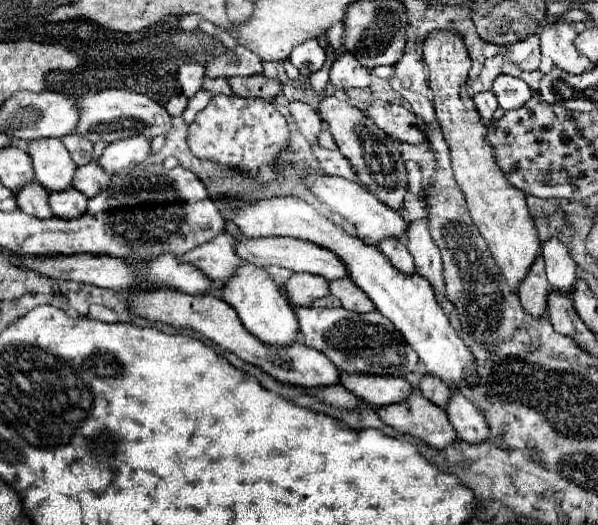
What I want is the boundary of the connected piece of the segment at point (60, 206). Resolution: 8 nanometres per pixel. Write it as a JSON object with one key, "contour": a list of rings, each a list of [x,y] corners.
{"contour":[[[63,191],[63,195],[51,195],[51,211],[59,219],[79,219],[81,211],[87,207],[87,197],[77,191]]]}

